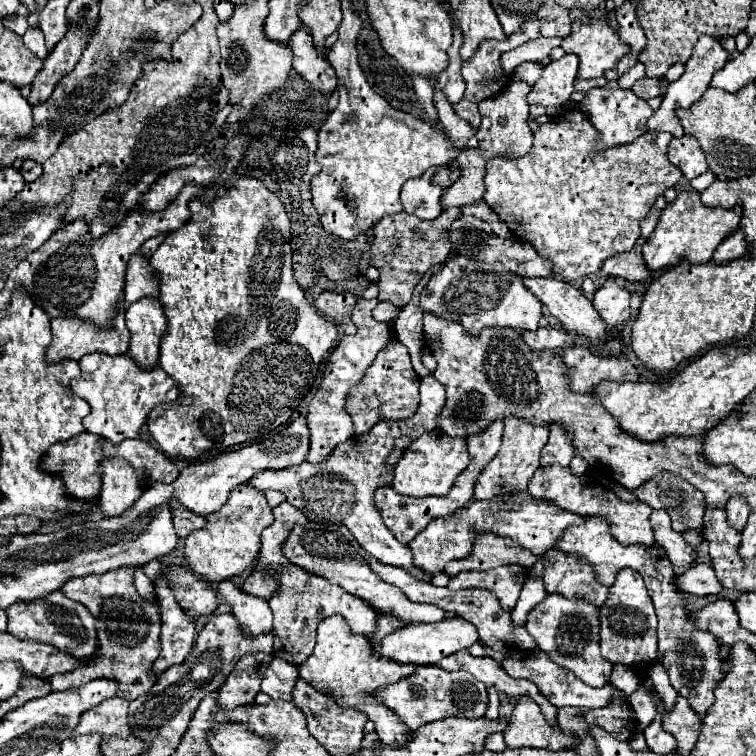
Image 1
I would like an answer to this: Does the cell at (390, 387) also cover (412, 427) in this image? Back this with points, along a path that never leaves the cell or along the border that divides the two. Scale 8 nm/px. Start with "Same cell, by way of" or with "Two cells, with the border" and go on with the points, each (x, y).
Two cells, with the border (355, 435), (370, 432), (381, 421), (405, 420), (413, 416), (419, 408), (421, 378)

